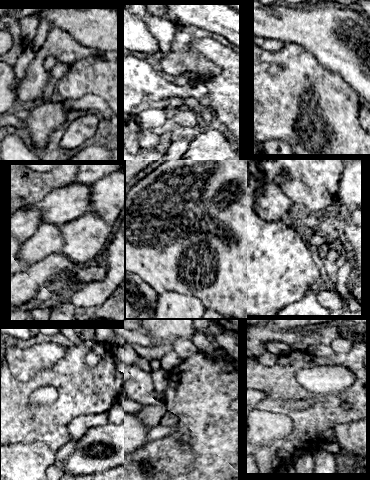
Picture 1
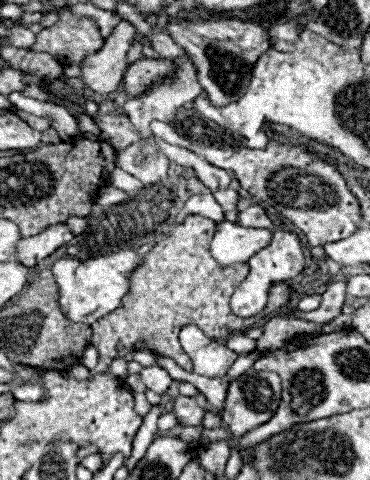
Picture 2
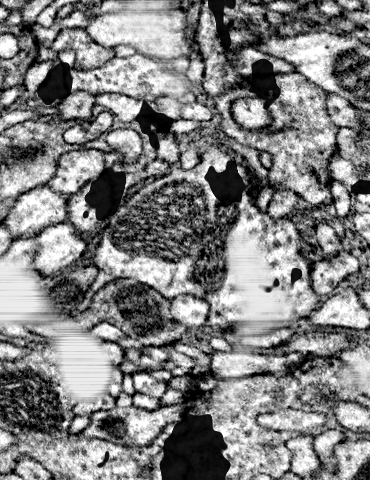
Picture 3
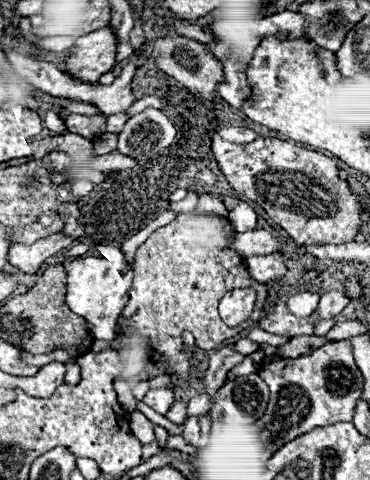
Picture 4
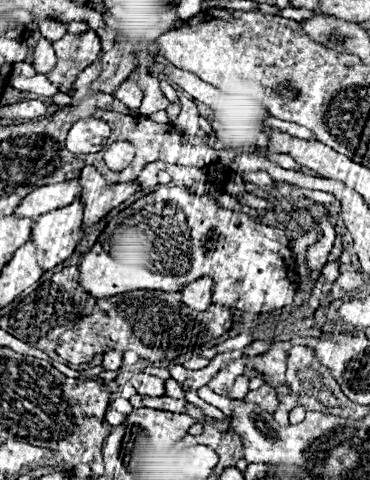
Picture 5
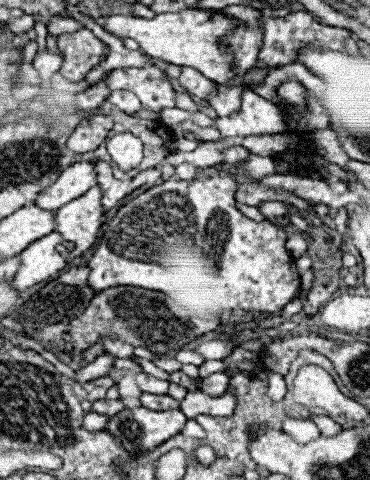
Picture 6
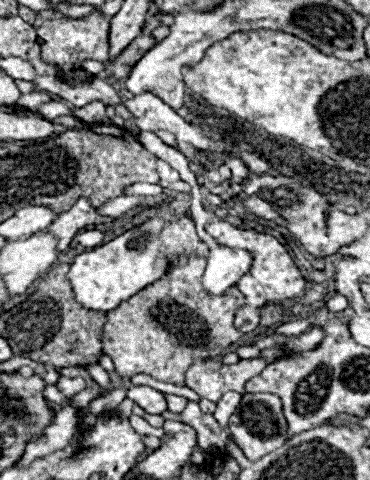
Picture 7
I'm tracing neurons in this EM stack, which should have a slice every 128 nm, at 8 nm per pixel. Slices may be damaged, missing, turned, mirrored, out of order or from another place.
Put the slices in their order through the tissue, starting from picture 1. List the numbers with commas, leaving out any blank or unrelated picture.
1, 3, 6, 5, 7, 2, 4

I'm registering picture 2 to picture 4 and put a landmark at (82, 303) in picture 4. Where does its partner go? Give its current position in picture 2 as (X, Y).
(71, 309)

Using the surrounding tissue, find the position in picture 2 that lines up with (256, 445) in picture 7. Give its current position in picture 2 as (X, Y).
(256, 424)

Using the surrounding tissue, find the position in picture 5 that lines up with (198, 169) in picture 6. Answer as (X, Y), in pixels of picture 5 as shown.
(196, 168)

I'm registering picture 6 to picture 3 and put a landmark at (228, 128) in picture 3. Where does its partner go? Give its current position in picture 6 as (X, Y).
(224, 135)

